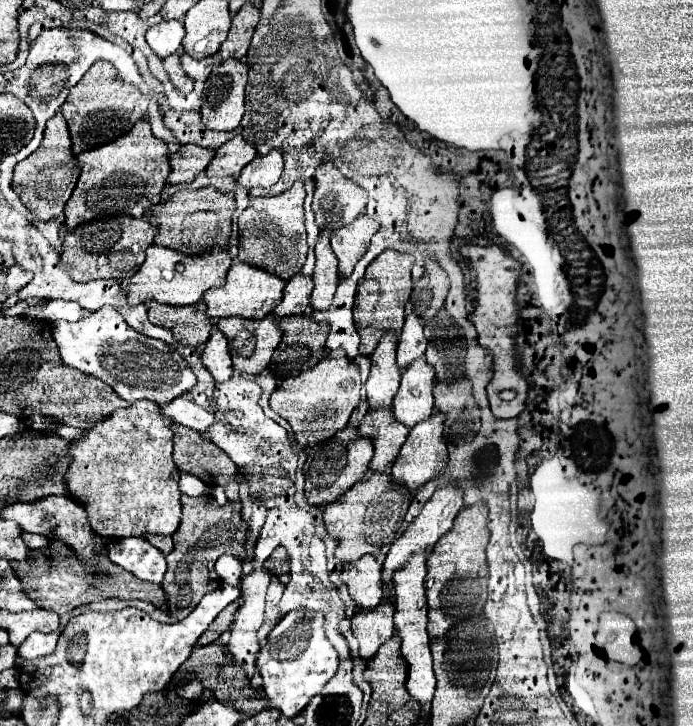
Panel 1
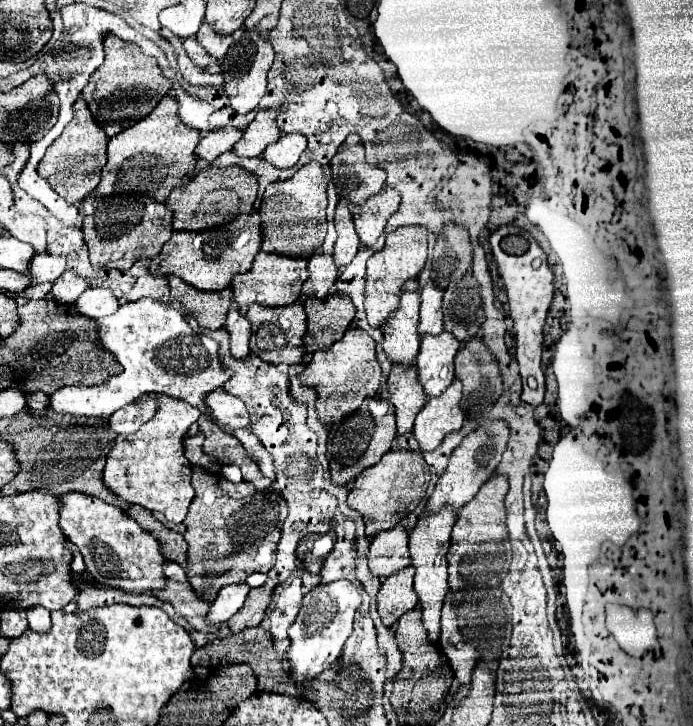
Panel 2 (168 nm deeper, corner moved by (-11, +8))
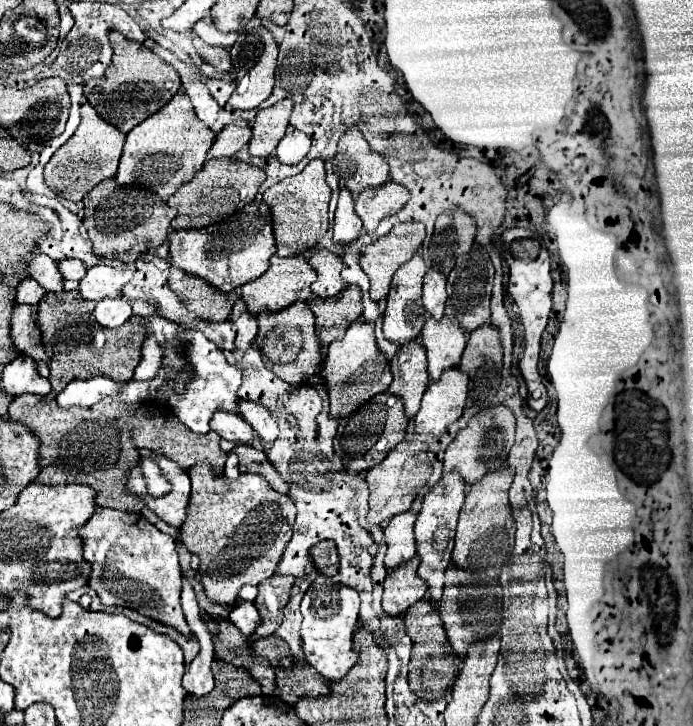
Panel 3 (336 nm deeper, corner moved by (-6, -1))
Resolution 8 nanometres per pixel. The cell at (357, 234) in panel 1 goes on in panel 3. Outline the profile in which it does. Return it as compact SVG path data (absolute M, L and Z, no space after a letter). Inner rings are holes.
M387 181L377 189L367 189L359 193L355 209L363 221L363 229L373 231L385 215L397 213L409 201L409 197L411 193L407 191L407 187L393 181Z

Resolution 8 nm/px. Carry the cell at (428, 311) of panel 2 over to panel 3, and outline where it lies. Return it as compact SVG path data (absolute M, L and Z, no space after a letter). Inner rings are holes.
M429 269L425 275L423 283L423 305L429 311L431 317L441 319L445 301L447 301L447 291L445 291L445 273L439 269Z

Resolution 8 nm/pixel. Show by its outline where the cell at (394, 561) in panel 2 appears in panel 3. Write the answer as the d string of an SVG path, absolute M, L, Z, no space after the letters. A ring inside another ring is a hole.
M409 509L401 515L395 515L389 525L385 527L385 537L387 537L387 555L385 555L385 565L387 569L395 569L409 561L417 551L415 551L415 533L413 525L417 519L417 511Z

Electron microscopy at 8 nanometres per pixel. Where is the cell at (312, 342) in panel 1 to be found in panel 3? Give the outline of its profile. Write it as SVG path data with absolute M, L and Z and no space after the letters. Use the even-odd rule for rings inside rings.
M349 285L337 297L315 297L309 307L317 319L317 335L327 347L331 341L341 339L347 327L363 313L361 291L359 287Z

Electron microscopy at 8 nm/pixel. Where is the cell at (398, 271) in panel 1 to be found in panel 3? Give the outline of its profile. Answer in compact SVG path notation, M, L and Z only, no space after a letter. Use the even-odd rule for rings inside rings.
M399 223L387 235L379 237L375 243L363 247L361 257L359 257L359 265L371 279L371 291L369 293L373 297L373 301L381 301L389 293L393 273L403 263L407 263L415 255L415 251L419 251L423 239L425 239L425 225L423 223Z

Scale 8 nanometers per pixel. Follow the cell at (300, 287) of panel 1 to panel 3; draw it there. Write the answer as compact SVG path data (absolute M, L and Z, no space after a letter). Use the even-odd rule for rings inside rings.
M327 249L313 251L309 265L317 271L317 281L311 285L313 293L317 297L331 297L337 295L341 289L345 289L343 277L341 277L341 255Z

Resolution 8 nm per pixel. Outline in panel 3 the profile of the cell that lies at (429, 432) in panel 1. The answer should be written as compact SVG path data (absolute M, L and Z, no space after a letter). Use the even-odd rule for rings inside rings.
M457 367L443 371L437 381L431 381L421 409L415 415L415 433L417 435L441 435L449 423L457 421L465 409L469 391L469 379Z

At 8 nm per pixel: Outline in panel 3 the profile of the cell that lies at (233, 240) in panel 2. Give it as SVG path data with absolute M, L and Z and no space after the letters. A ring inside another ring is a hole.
M257 195L241 211L215 225L203 229L177 229L169 235L169 239L171 265L207 279L213 287L223 293L229 293L263 275L269 269L269 259L277 251L271 211L263 203L261 195Z

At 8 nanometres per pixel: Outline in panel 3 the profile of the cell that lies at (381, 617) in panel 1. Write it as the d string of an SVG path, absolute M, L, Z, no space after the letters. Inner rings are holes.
M415 555L411 561L403 563L395 571L389 571L383 585L383 609L389 615L403 615L415 601L425 597L427 583L417 577L417 567L419 557Z

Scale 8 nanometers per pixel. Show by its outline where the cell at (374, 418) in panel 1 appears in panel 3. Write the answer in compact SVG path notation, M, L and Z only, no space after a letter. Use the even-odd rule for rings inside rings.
M415 339L413 343L403 345L397 355L391 359L393 383L389 393L403 397L407 417L413 417L419 411L421 397L429 385L427 375L427 357L423 355L423 343Z

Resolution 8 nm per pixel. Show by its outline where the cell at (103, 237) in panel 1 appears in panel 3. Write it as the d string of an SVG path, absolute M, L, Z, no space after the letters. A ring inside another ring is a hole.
M115 177L105 179L95 189L91 189L83 197L83 203L85 203L83 223L85 223L89 239L93 243L93 251L101 257L119 259L127 265L135 263L135 259L139 255L143 255L145 251L157 249L165 241L167 229L169 229L173 217L177 215L177 209L169 207L153 191L141 189L135 185L121 187L115 181Z

